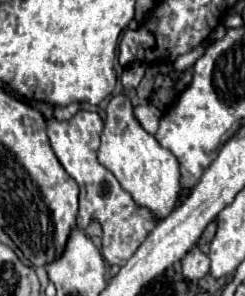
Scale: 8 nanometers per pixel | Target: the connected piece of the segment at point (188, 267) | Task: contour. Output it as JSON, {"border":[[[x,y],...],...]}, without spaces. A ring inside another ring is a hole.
{"border":[[[192,252],[192,262],[182,262],[184,280],[202,280],[210,272],[210,258],[204,252]]]}

